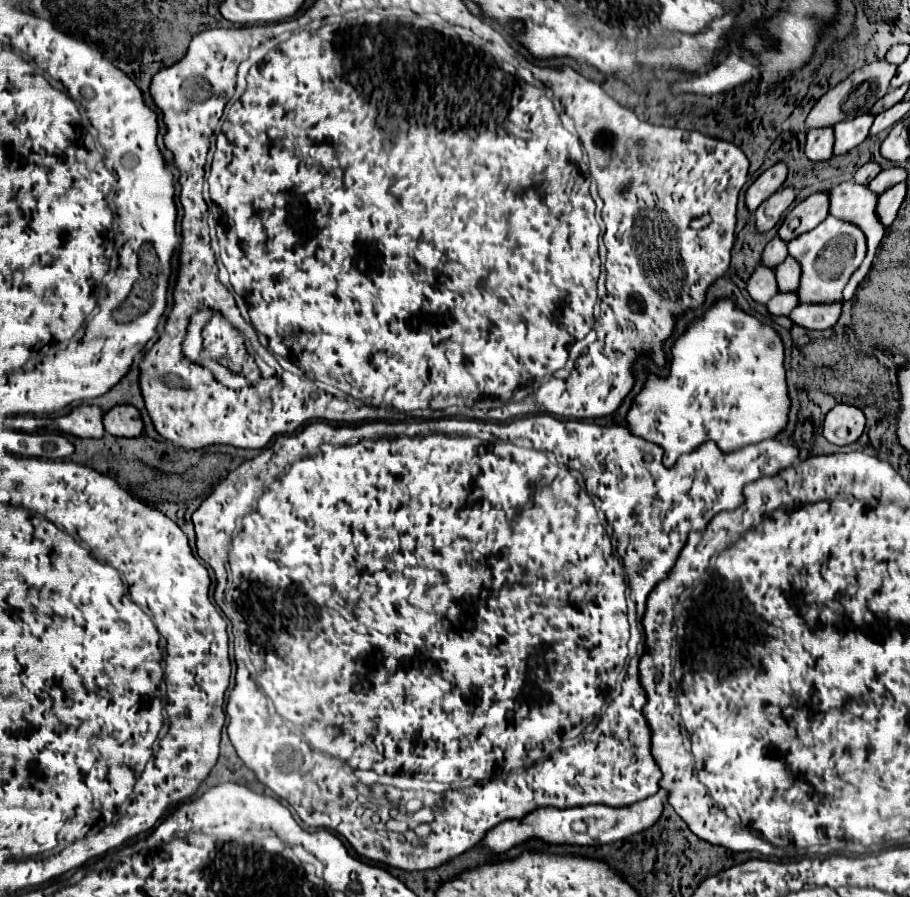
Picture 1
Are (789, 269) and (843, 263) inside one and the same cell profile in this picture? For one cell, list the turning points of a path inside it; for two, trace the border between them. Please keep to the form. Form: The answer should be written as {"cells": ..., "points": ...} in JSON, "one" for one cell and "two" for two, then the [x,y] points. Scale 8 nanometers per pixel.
{"cells":"two","points":[[789,255],[792,255],[794,258],[796,258],[796,260],[800,262],[801,266],[801,278],[799,288],[797,291]]}

